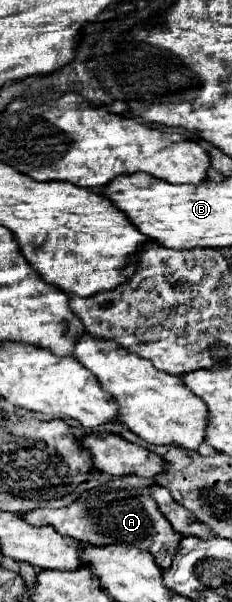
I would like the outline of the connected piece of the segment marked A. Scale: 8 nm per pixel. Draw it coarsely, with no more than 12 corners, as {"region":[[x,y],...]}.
{"region":[[117,482],[19,512],[81,544],[125,544],[169,568],[181,536]]}

